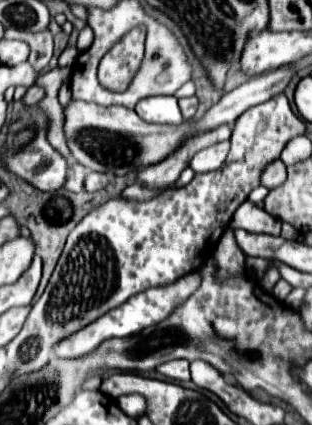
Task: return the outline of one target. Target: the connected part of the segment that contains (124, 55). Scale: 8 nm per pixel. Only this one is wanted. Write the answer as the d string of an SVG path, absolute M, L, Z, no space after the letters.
M143 26L123 36L101 60L99 82L111 92L123 92L129 88L143 60Z

